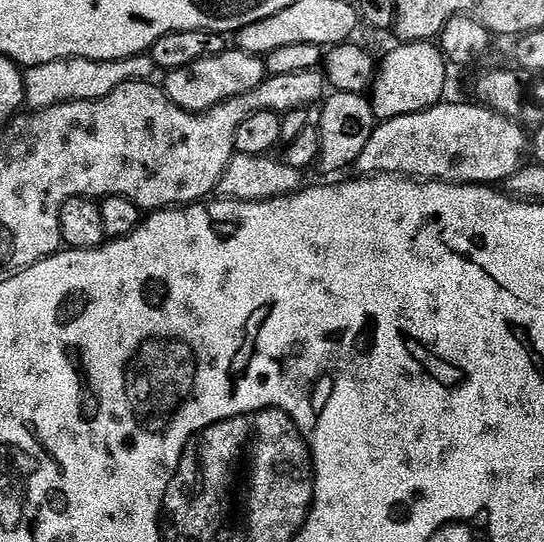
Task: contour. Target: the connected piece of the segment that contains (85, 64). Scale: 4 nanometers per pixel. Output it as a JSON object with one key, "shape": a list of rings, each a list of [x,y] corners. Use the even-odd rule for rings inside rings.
{"shape":[[[150,54],[134,55],[117,61],[93,61],[92,59],[58,59],[45,65],[26,68],[23,77],[23,98],[28,108],[40,111],[58,103],[89,101],[109,97],[113,89],[126,83],[146,83],[157,75],[155,62]]]}

